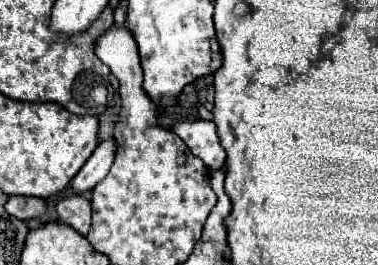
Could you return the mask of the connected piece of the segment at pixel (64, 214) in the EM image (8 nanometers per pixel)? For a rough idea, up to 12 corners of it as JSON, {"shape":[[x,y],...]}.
{"shape":[[68,196],[56,206],[64,224],[90,230],[90,202]]}

